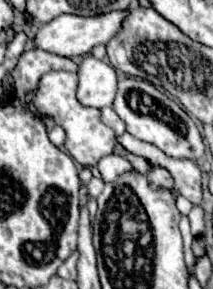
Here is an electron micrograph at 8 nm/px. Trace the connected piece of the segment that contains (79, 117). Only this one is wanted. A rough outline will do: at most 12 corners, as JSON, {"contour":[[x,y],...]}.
{"contour":[[48,72],[34,104],[66,130],[82,166],[112,154],[100,110],[76,100],[76,72]]}

